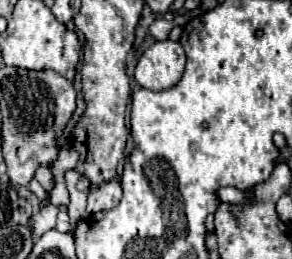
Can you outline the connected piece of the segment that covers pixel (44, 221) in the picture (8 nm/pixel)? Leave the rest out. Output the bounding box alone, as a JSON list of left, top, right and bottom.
[30,206,58,240]

